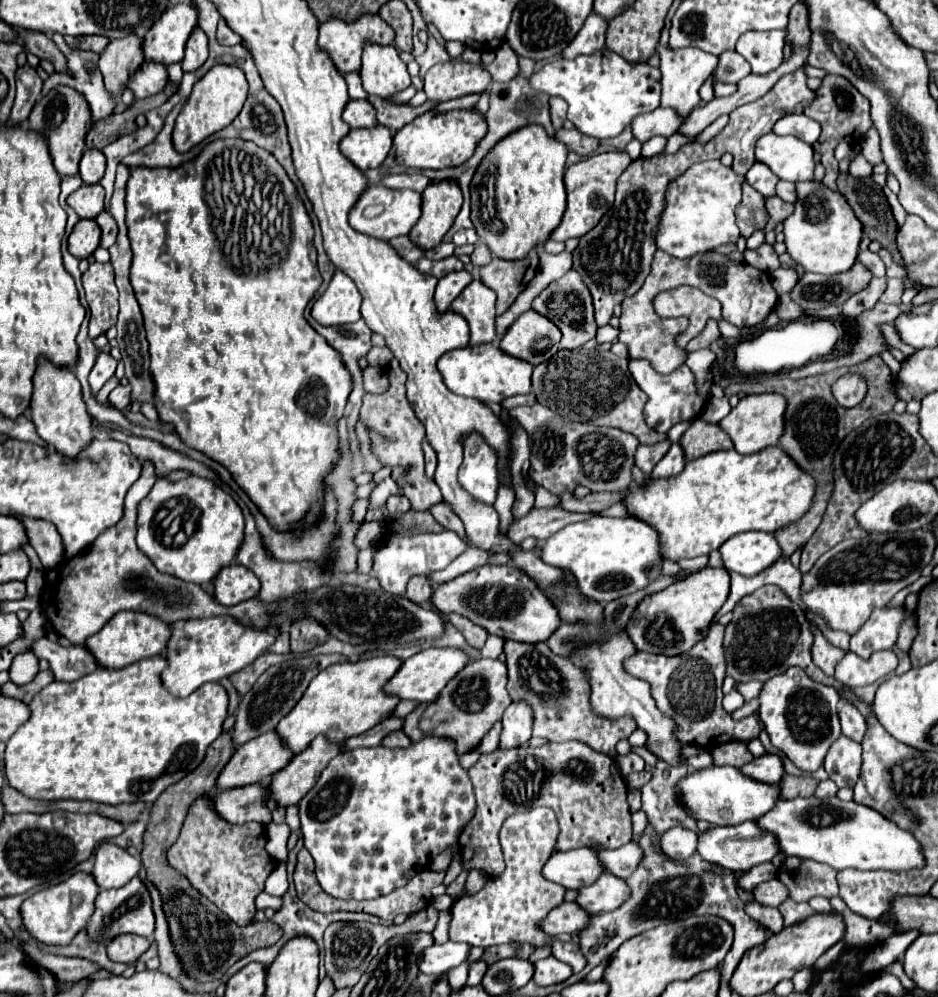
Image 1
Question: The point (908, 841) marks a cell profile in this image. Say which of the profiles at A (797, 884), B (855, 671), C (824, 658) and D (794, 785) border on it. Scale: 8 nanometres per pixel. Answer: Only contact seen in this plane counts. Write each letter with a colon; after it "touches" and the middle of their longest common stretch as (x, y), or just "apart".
A: touches (814, 860)
B: apart
C: apart
D: touches (796, 797)

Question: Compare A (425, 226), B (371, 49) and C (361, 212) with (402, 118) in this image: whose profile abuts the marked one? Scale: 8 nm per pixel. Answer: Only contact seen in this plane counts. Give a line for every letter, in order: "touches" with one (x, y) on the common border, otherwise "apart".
A: apart
B: touches (378, 96)
C: apart

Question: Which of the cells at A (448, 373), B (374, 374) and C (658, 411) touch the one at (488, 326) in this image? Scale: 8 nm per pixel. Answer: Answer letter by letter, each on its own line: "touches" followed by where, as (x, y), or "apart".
A: touches (483, 343)
B: apart
C: apart

